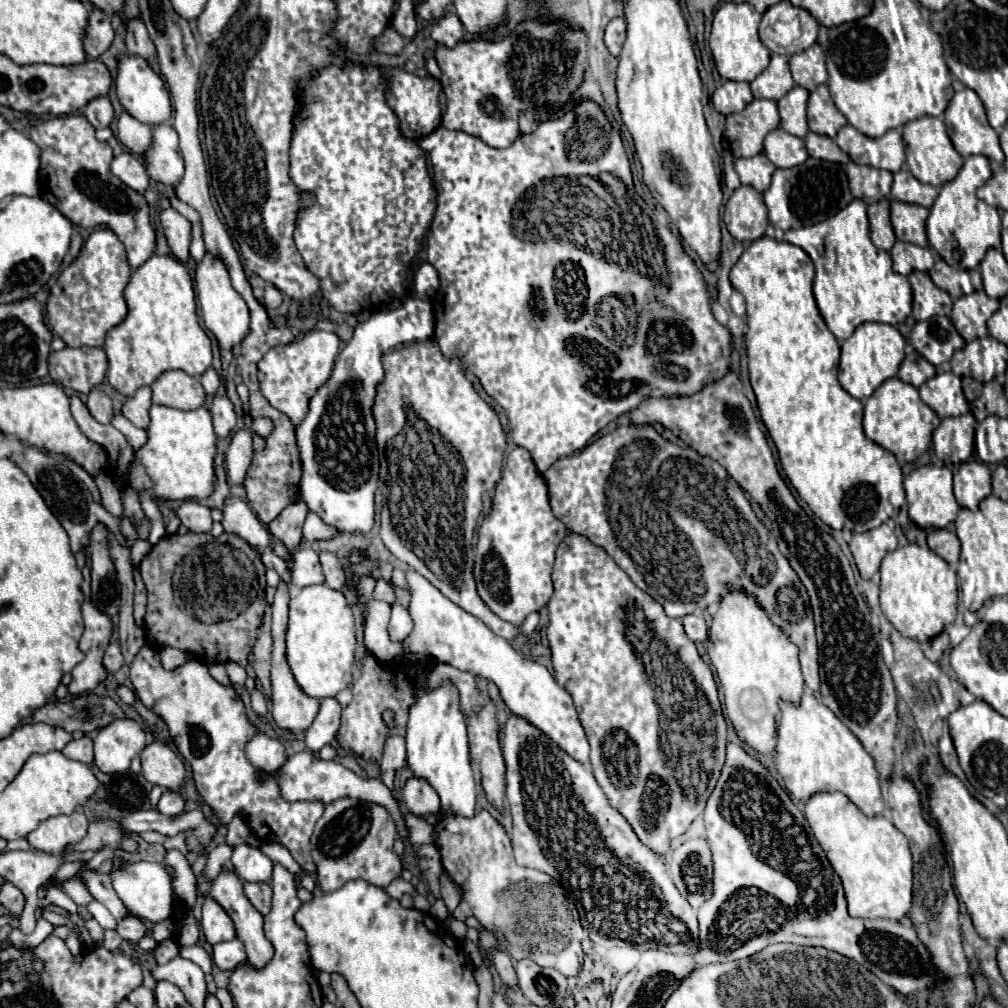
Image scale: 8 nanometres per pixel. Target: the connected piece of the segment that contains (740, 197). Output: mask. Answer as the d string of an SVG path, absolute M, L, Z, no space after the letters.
M740 185L726 203L724 223L730 235L742 243L760 239L768 227L762 193L756 193L756 189L748 185Z

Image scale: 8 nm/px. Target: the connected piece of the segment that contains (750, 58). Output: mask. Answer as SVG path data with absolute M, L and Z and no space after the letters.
M724 3L712 23L710 31L710 51L716 63L716 69L722 79L728 81L754 81L770 63L770 51L760 43L758 37L758 25L760 25L762 15L752 9L748 3Z

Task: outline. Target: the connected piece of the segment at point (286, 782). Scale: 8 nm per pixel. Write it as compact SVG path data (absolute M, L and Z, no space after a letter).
M302 751L296 753L292 757L288 757L288 761L276 771L278 773L278 783L280 783L280 793L286 801L322 801L322 803L332 803L340 797L354 797L354 799L364 799L370 803L378 803L384 805L392 819L396 821L398 833L400 837L406 837L406 827L404 827L404 819L398 811L398 801L392 797L390 789L376 779L362 779L358 777L354 771L346 769L344 765L336 763L336 761L324 761L320 759L316 753L312 751Z

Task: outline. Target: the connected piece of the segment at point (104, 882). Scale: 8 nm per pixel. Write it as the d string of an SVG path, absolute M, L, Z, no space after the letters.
M82 865L80 871L78 871L78 877L84 881L88 893L96 901L100 901L116 919L122 919L124 915L128 915L128 909L124 907L124 903L118 899L116 891L112 889L112 883L110 883L108 875L90 871L90 869L86 869L86 865Z

